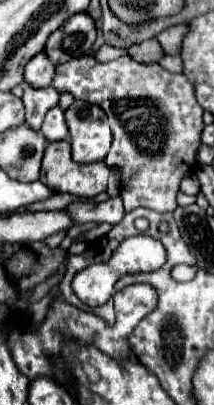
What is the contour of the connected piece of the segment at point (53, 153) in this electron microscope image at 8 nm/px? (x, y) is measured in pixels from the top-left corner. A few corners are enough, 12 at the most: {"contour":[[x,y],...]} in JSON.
{"contour":[[67,141],[49,143],[41,181],[55,193],[93,199],[109,167],[79,165]]}

